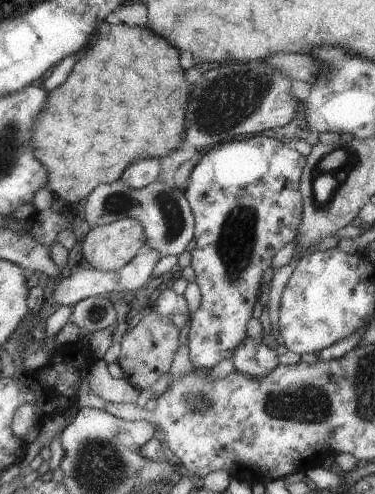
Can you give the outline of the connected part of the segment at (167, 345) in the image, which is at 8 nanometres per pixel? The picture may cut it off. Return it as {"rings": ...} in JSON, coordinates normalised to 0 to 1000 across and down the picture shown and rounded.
{"rings":[[[395,630],[381,636],[371,654],[325,682],[323,715],[312,735],[333,755],[331,765],[360,787],[376,794],[381,787],[403,785],[421,767],[453,751],[467,715],[480,700],[477,672],[480,666],[448,640]]]}

